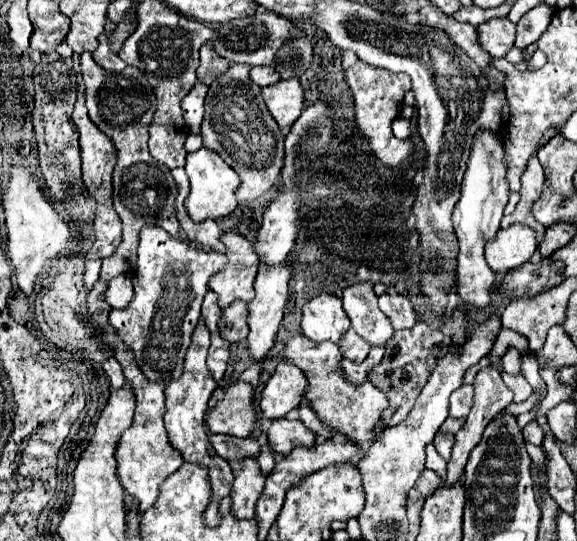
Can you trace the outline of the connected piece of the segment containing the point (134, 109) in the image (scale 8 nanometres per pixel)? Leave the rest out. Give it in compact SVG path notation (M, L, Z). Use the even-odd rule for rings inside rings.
M91 52L81 54L81 74L87 88L87 110L91 122L107 134L117 150L117 164L113 170L113 204L123 222L123 242L121 246L103 260L99 280L109 282L115 276L133 276L137 270L137 244L139 232L143 226L159 226L167 230L173 238L197 246L197 242L189 240L183 234L181 224L175 214L175 200L177 200L177 186L173 180L171 170L155 160L149 154L147 138L149 138L149 124L157 108L157 98L147 84L147 78L137 70L127 66L121 72L105 72L91 56Z

